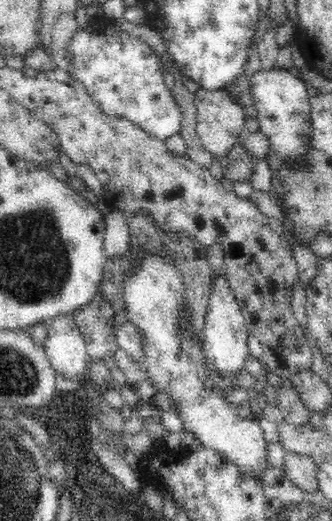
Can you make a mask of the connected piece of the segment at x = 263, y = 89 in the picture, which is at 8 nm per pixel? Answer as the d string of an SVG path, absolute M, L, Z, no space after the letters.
M274 68L256 71L250 79L251 98L260 124L258 130L269 139L270 150L279 158L295 159L304 150L304 140L308 134L309 94L306 83L294 73Z

